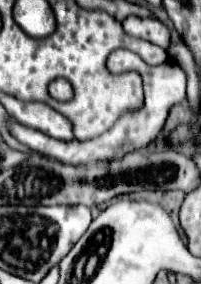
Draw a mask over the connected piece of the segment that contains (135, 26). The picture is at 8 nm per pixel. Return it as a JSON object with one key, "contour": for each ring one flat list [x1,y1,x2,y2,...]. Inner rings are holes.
{"contour":[[129,16,127,20,123,20,123,30,133,38,141,38,141,40,153,42,153,44,157,44,161,48,167,48,169,30,155,18]]}

